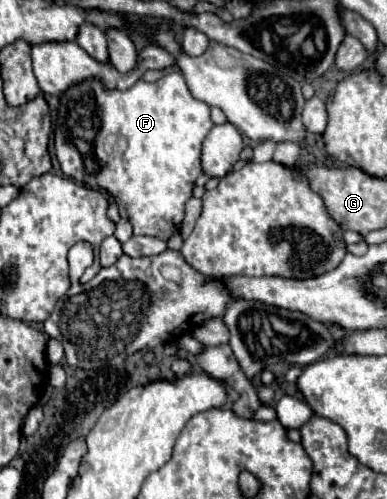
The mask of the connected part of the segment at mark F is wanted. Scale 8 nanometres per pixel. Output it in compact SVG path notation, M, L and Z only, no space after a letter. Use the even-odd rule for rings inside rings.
M169 73L169 75L161 77L161 79L157 79L155 83L147 83L147 81L139 79L139 81L137 81L131 89L127 89L127 91L107 91L107 93L105 93L105 87L103 87L99 81L93 79L93 81L85 81L83 85L71 87L69 91L65 91L65 95L61 95L61 107L59 107L57 127L55 127L55 153L57 153L57 159L59 159L61 169L63 169L65 175L73 177L75 181L79 181L79 183L83 183L83 185L87 185L87 187L103 187L103 189L107 189L107 191L115 197L115 201L117 201L117 205L119 205L119 211L121 211L121 217L127 219L127 221L131 221L135 235L151 235L151 237L157 237L157 239L167 241L169 237L173 237L173 235L179 233L181 221L183 221L183 217L185 217L185 203L193 197L195 179L197 179L199 173L203 171L203 169L201 169L201 145L203 145L203 139L205 139L211 127L213 127L213 125L211 125L209 105L205 105L203 101L197 101L197 99L189 93L189 87L185 85L185 79L181 77L181 73ZM91 89L93 89L93 101L95 101L95 105L97 105L97 117L101 117L99 129L97 129L97 137L89 135L89 131L87 131L87 117L85 117L85 113L87 113L87 105L85 105L85 103L87 103L87 91L91 93Z

